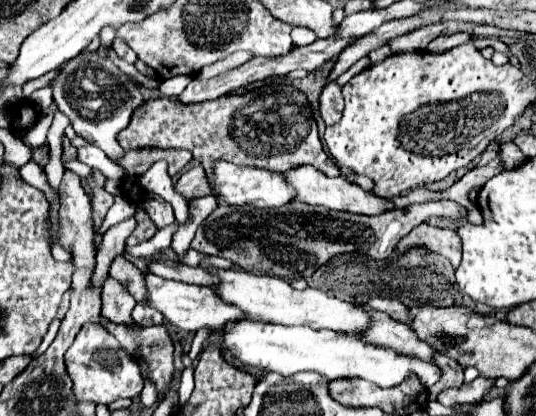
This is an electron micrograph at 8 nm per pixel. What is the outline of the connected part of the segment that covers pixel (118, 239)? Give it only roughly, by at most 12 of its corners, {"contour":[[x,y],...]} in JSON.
{"contour":[[128,218],[106,230],[96,254],[94,284],[102,288],[114,256],[136,228]]}

